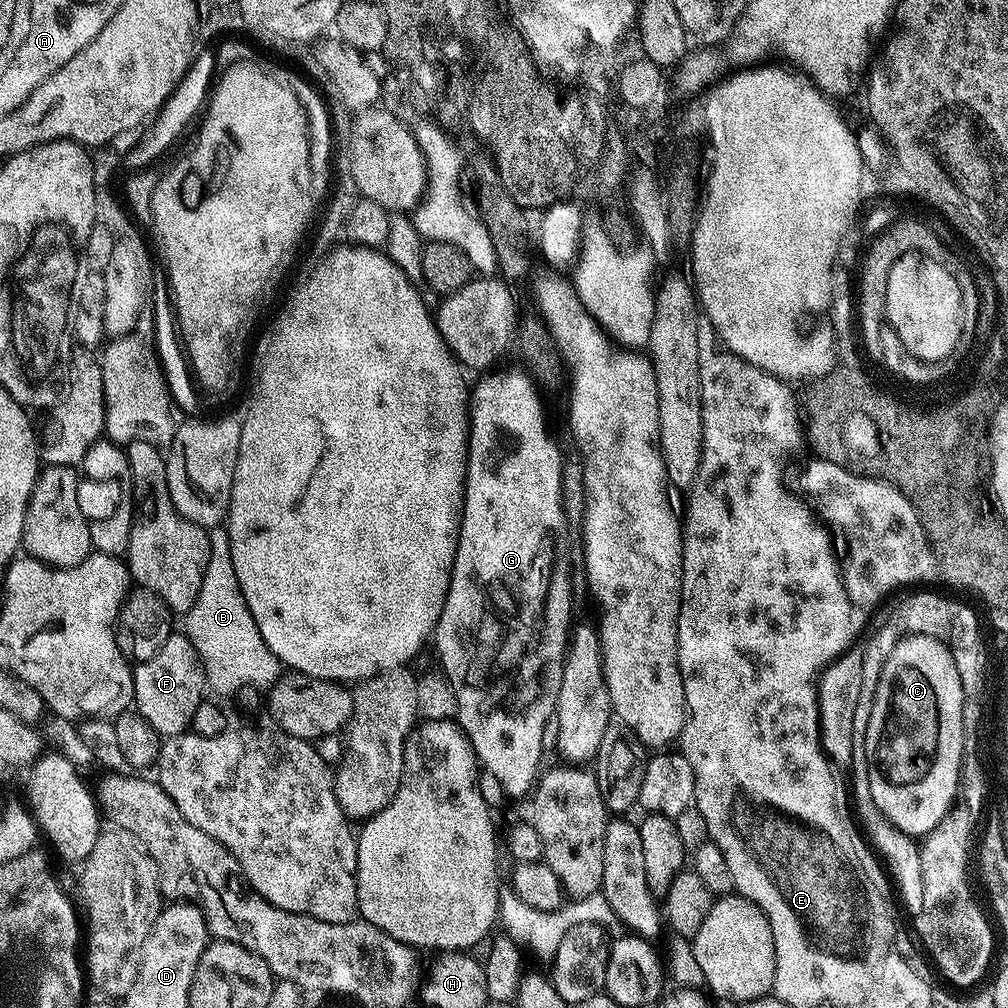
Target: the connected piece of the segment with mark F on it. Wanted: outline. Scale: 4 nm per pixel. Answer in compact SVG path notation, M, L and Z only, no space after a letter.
M173 631L162 642L162 650L154 658L141 660L133 667L134 708L141 712L154 726L161 738L178 736L192 727L194 710L198 710L201 700L206 696L204 667L200 664L200 655L194 650L190 638L183 631Z

